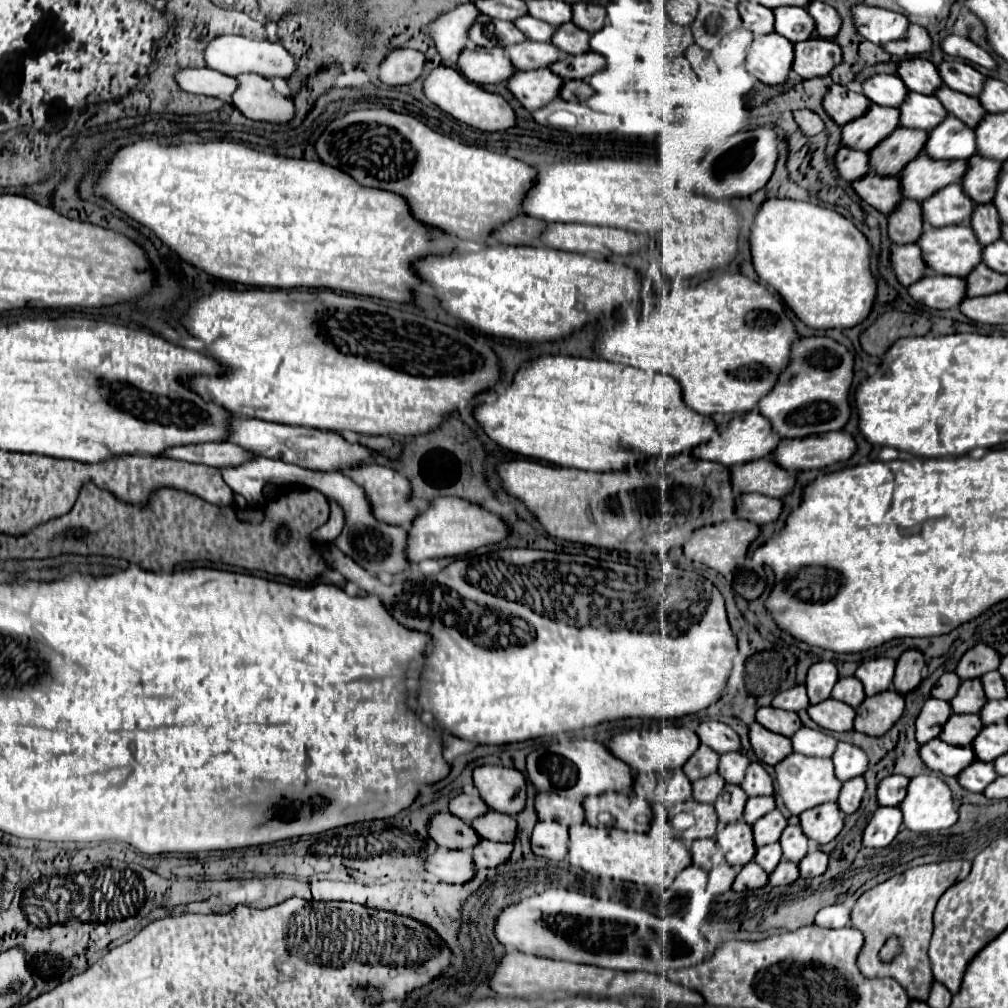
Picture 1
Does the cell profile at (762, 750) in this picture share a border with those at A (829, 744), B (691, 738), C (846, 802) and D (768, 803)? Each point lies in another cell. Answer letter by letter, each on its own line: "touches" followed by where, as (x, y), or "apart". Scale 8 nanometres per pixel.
A: touches (792, 744)
B: apart
C: apart
D: apart

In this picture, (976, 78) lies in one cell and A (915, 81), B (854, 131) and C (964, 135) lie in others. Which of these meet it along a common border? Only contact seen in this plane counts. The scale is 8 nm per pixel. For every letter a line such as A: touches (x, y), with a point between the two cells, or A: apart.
A: touches (940, 75)
B: apart
C: apart

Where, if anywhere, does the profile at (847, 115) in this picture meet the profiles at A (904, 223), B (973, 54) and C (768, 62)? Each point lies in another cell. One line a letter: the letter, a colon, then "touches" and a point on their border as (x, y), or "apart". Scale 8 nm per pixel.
A: apart
B: apart
C: apart

